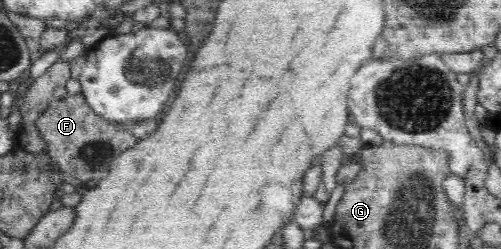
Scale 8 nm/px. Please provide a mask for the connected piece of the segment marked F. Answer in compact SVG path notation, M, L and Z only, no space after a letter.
M82 93L67 94L61 100L50 101L33 123L48 146L51 161L63 177L72 177L82 182L106 178L115 159L138 143L138 138L127 125L111 122L94 112Z

